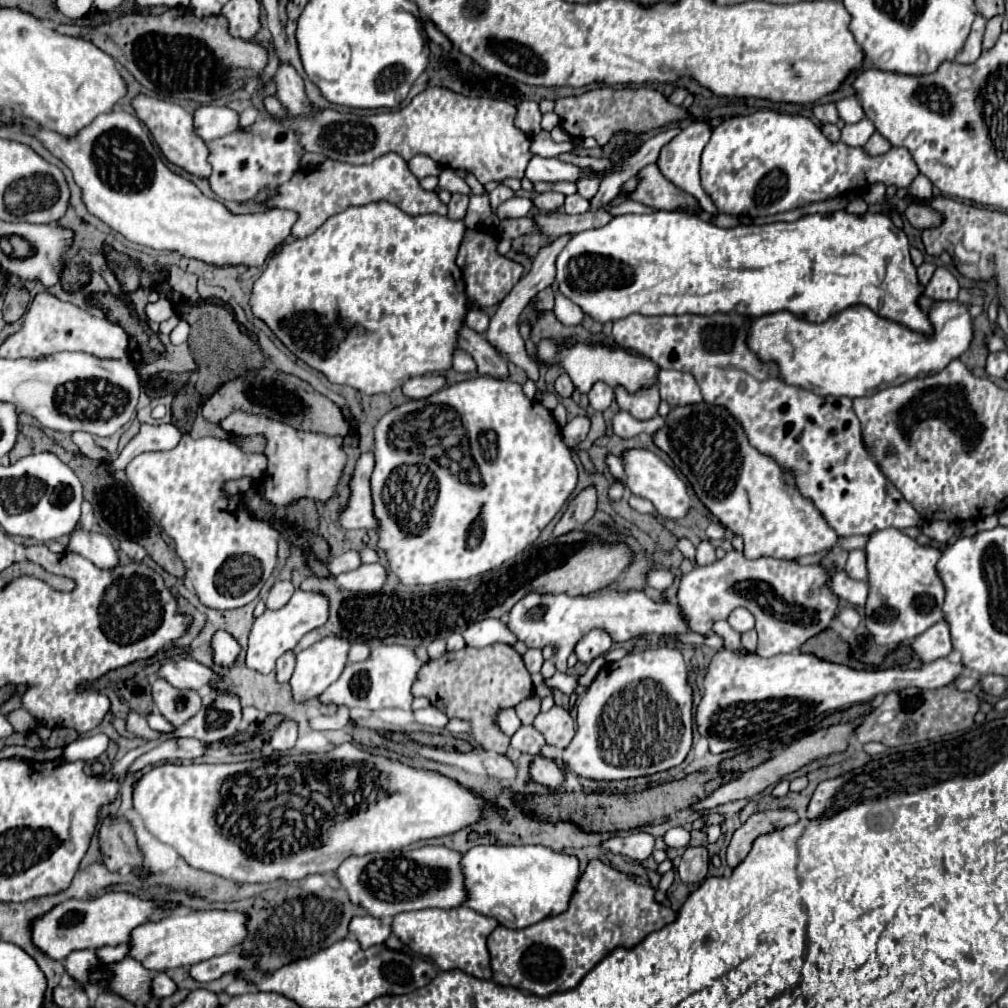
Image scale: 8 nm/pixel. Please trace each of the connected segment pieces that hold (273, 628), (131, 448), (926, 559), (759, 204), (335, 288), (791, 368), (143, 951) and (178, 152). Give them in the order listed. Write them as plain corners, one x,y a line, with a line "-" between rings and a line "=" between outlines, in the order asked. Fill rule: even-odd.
295,591
291,601
277,611
267,609
251,627
245,665
259,673
271,673
275,669
275,661
285,651
293,649
305,633
321,627
327,621
327,609
329,609
327,597
323,597
321,593
305,593
305,591
=
141,425
139,433
125,445
115,463
111,463
111,471
125,469
125,465
145,451
167,451
173,449
181,439
181,433
175,425
=
889,527
869,533
863,551
867,557
869,585
869,597
865,603
865,627
877,645
891,645
913,639
941,621
945,587
935,569
941,557
939,549
919,545
903,531
=
767,109
755,111
753,115
745,117
731,117
719,123
713,129
713,135
701,155
701,187
717,205
717,209
727,215
767,217
833,197
843,197
851,193
861,195
863,189
873,183
907,187
917,175
919,169
909,151
903,147
891,147
889,153
871,157
863,147
849,147
843,141
829,141
821,133
821,129
803,115
789,115
=
387,201
369,203
369,205
361,205
361,207
349,207
347,211
327,219
313,235
309,235
305,239
287,241
269,257
265,271
253,283
253,291
251,291
251,299
249,299
251,313
253,313
253,317
261,319
297,359
301,359
309,367
321,371
331,383
349,385
365,395
393,391
393,389
401,387
407,379
417,377
417,375
443,373
443,371
451,369
451,365
453,365
453,353
455,353
455,349
459,349
459,331
463,327
465,313
467,313
465,283
463,283
461,269
455,263
459,245
463,241
463,233
465,233
463,221
453,221
449,217
435,215
435,213
413,217
413,215
403,213
399,207
395,207
=
935,301
929,307
927,317
933,335
917,333
897,321
879,317
865,305
843,309
823,323
779,311
751,321
749,347
763,361
775,361
781,377
791,385
799,385
817,395
867,397
885,387
939,373
949,361
959,359
969,349
973,341
969,305
959,301
=
181,911
157,923
145,923
131,933
129,957
141,961
149,971
197,965
215,955
227,953
247,937
249,915
241,911
=
147,95
135,97
133,107
137,111
137,117
151,131
155,143
159,145
161,153
167,157
169,163
181,167
183,171
187,171
191,175
197,175
201,179
209,179
209,173
211,173
211,165
207,161
209,147
207,147
205,141
201,141
201,137
193,135
193,113
185,111
181,105
161,101
161,99
153,99
153,97
147,97

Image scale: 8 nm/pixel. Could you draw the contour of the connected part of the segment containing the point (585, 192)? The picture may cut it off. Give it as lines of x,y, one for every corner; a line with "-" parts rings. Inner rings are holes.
597,177
595,179
581,179
581,181
577,181
579,195
585,197
585,199
593,199
593,195
599,189
599,183
601,183
601,179
597,179

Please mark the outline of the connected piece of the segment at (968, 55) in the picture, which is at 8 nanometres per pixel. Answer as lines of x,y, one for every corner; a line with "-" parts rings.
977,15
975,23
973,23
973,29
971,29
971,33
969,33
969,39
967,39
967,43
965,43
965,47
963,47
963,51
955,57
955,61
957,61
957,63
967,65
967,63
977,61
977,57
979,57
979,55
981,55
981,51
983,51
981,41
983,41
985,23
987,23
987,21
985,21
981,15

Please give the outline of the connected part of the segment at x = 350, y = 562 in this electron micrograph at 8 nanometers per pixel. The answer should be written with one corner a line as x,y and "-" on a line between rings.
347,551
343,555
337,555
337,557
331,557
329,559
329,575
331,577
337,577
339,573
347,573
347,571
353,571
361,565
359,561
359,553
357,551

